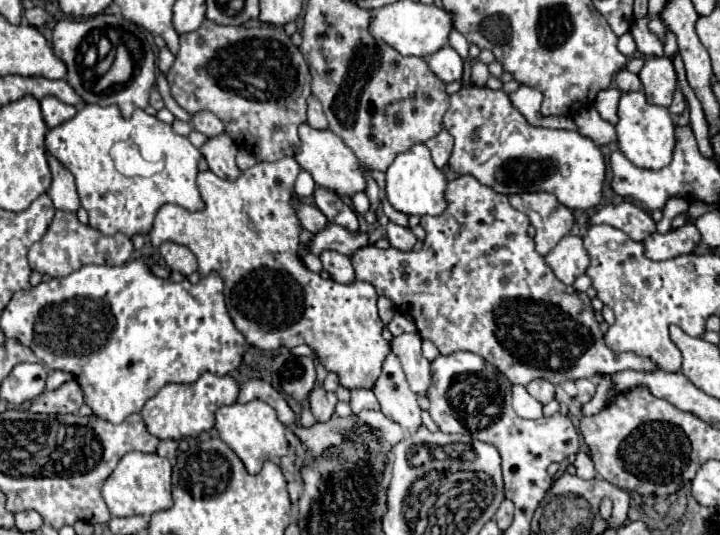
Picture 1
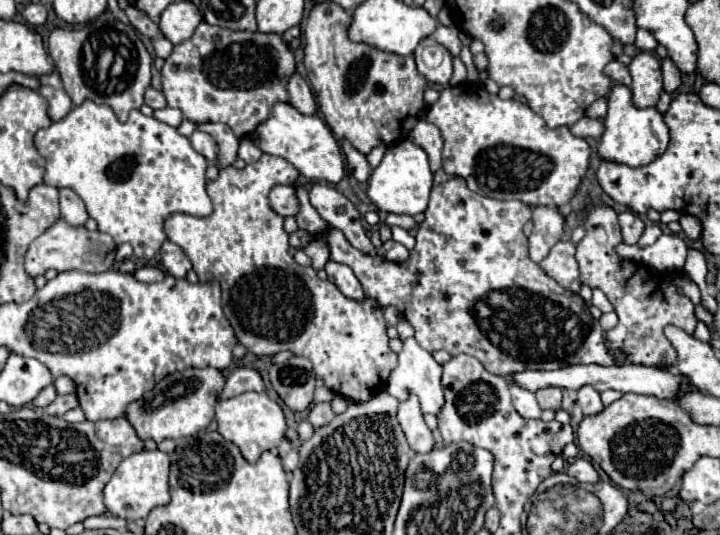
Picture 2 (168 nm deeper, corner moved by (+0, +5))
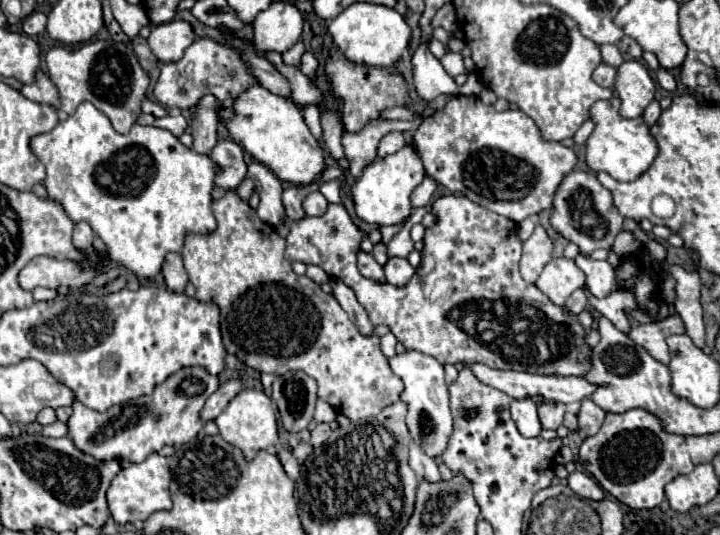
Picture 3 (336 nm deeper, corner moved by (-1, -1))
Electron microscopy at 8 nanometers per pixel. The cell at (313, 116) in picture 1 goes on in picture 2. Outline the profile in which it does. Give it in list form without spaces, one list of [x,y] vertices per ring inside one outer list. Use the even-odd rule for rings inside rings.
[[[298,72],[292,74],[286,90],[290,96],[290,104],[296,110],[300,110],[302,114],[316,114],[316,102],[314,102],[314,96],[310,92],[310,86],[306,84],[306,80]]]

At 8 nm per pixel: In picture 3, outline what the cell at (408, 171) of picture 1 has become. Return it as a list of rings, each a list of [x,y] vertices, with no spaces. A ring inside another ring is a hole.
[[[411,144],[403,146],[395,154],[385,156],[383,160],[377,158],[373,164],[369,164],[369,168],[365,168],[361,178],[351,188],[357,216],[367,224],[377,224],[377,226],[405,222],[413,212],[411,194],[423,182],[423,178],[425,178],[423,160],[419,158],[419,154],[413,150]]]

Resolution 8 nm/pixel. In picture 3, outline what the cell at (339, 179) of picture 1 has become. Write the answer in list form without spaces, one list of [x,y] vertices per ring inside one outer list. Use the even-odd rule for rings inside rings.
[[[263,86],[249,88],[235,100],[235,118],[223,122],[233,140],[239,142],[257,162],[267,166],[279,180],[303,186],[315,182],[325,170],[325,150],[311,134],[297,104],[281,100]]]

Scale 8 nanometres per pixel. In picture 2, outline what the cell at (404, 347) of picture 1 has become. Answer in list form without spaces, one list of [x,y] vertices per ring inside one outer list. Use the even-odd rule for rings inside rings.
[[[406,338],[404,348],[398,354],[398,368],[392,370],[392,374],[386,382],[386,392],[398,400],[404,400],[404,398],[408,398],[408,394],[414,394],[414,396],[418,396],[424,414],[438,416],[440,406],[444,406],[440,376],[442,376],[442,366],[434,360],[434,356],[430,352],[426,352],[414,338]]]

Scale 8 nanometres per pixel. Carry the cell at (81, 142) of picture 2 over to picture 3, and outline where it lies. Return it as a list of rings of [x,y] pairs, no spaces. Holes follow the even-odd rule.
[[[83,102],[75,114],[63,118],[51,132],[35,136],[31,140],[31,150],[47,168],[43,184],[49,198],[59,200],[73,222],[89,222],[93,232],[105,242],[109,260],[141,278],[157,276],[165,254],[179,252],[187,232],[207,234],[215,230],[215,216],[211,210],[215,164],[209,156],[183,146],[169,130],[133,124],[127,134],[119,134],[103,112],[91,102]]]

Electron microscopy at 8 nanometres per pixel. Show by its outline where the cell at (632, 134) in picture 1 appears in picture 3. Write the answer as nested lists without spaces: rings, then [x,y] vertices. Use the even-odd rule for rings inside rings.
[[[619,96],[593,104],[591,120],[595,122],[595,130],[587,140],[585,162],[593,172],[609,172],[615,180],[635,180],[653,164],[655,156],[659,154],[659,146],[645,120],[641,116],[631,120],[623,118],[619,114],[619,106]]]

